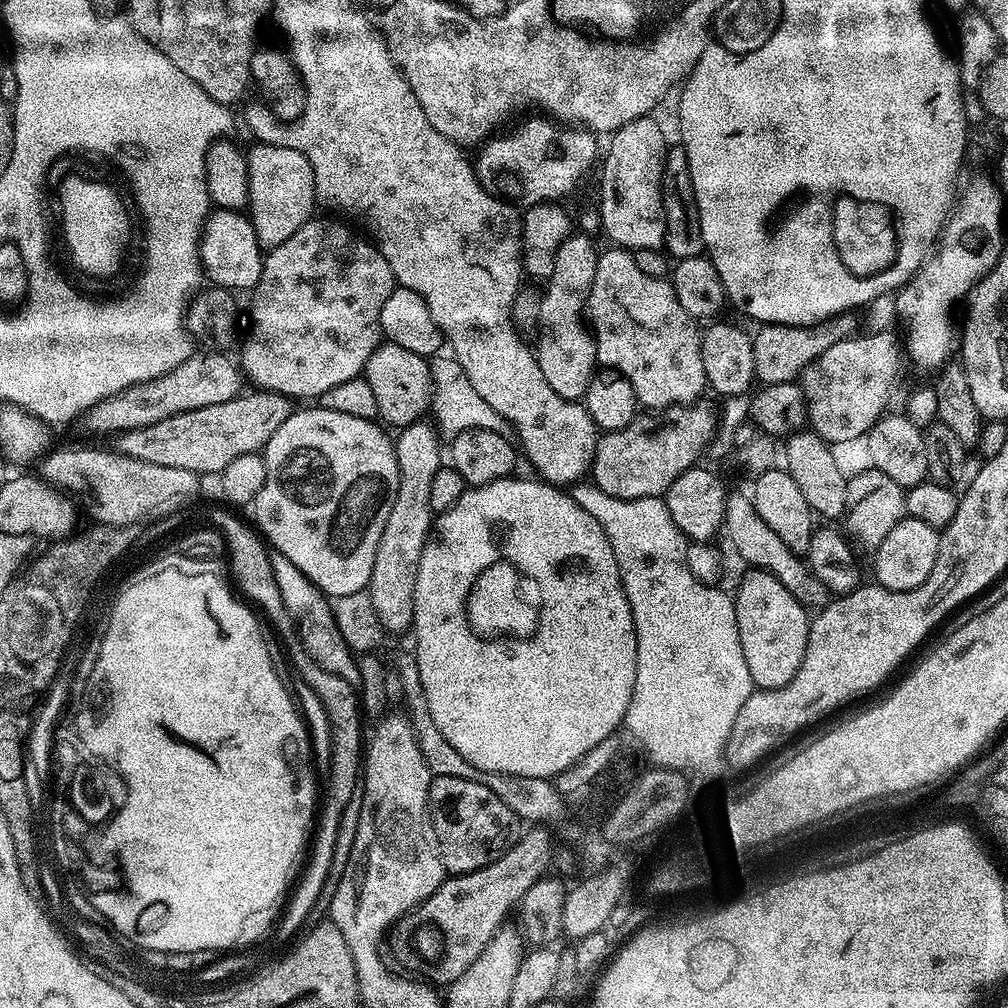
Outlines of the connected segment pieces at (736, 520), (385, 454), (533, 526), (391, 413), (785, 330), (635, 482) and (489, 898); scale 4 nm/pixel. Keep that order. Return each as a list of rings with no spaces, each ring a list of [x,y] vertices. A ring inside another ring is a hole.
[[[732,494],[727,497],[723,531],[728,532],[737,554],[748,566],[774,575],[805,608],[819,610],[829,602],[830,592],[827,585],[814,575],[807,563],[792,548],[786,546],[786,542],[783,542],[770,526],[766,526],[766,522],[762,522],[762,518],[758,518],[758,510],[754,510],[747,495]]]
[[[312,406],[301,407],[304,408],[301,412],[293,410],[262,449],[266,482],[262,482],[262,490],[258,490],[254,501],[254,524],[263,539],[275,551],[286,554],[325,596],[354,594],[367,589],[370,570],[374,570],[378,538],[382,538],[386,518],[390,518],[390,506],[400,477],[396,469],[396,450],[376,420],[359,420],[319,406],[308,407]]]
[[[540,478],[534,480],[495,480],[489,484],[478,484],[465,487],[462,498],[450,506],[450,510],[439,513],[435,517],[430,538],[422,550],[422,562],[418,562],[418,582],[414,586],[414,618],[412,628],[416,632],[414,651],[417,656],[418,673],[421,674],[422,688],[425,690],[426,703],[430,708],[430,716],[435,726],[442,732],[446,741],[462,754],[464,759],[484,771],[500,771],[502,774],[529,775],[530,778],[555,778],[566,766],[570,766],[590,746],[598,746],[602,738],[613,735],[624,722],[624,715],[630,706],[630,698],[634,694],[634,678],[636,677],[636,627],[630,610],[630,602],[623,589],[622,578],[619,577],[618,562],[611,550],[610,542],[598,524],[574,502],[563,487],[545,482]],[[501,556],[513,564],[516,572],[524,572],[534,582],[542,586],[542,594],[546,601],[544,626],[540,629],[535,642],[525,642],[523,646],[517,641],[508,642],[504,648],[504,660],[492,660],[492,648],[480,636],[472,633],[472,624],[465,621],[463,603],[465,595],[476,586],[478,574],[488,572],[491,564]]]
[[[382,342],[370,354],[362,373],[370,382],[374,395],[378,398],[378,417],[385,425],[393,424],[396,430],[415,424],[424,411],[429,411],[433,403],[433,385],[429,361],[397,344]]]
[[[844,313],[813,324],[811,328],[794,327],[792,324],[763,324],[753,335],[754,366],[757,381],[765,384],[788,384],[799,379],[805,369],[821,357],[831,346],[848,340],[858,331],[858,320],[855,313]]]
[[[677,406],[675,408],[667,409],[663,414],[640,414],[636,419],[627,424],[625,428],[619,428],[613,432],[604,432],[596,441],[596,453],[592,459],[592,467],[590,469],[591,483],[600,487],[606,494],[613,495],[614,498],[620,499],[640,499],[650,498],[651,496],[663,497],[668,491],[668,487],[674,482],[676,478],[688,468],[693,467],[697,463],[696,460],[700,455],[705,455],[706,449],[709,447],[713,439],[714,433],[714,412],[708,408],[700,408],[701,406]]]
[[[532,826],[528,829],[530,829],[529,832],[525,836],[523,833],[512,847],[507,848],[497,860],[473,872],[449,875],[440,888],[434,890],[434,894],[430,894],[416,907],[408,909],[399,920],[395,921],[394,927],[387,937],[386,948],[392,951],[397,969],[405,968],[405,970],[400,970],[407,973],[409,977],[420,982],[427,982],[432,986],[437,986],[436,984],[450,985],[462,974],[466,974],[469,966],[496,937],[498,929],[507,921],[504,919],[507,916],[509,919],[510,913],[526,894],[526,890],[549,871],[553,837],[548,837],[549,829],[544,826]]]

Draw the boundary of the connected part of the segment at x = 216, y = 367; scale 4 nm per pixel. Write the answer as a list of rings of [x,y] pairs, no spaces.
[[[197,351],[182,366],[178,366],[175,370],[168,373],[167,376],[162,376],[159,380],[149,382],[143,386],[129,388],[127,392],[123,392],[111,400],[88,409],[86,421],[88,420],[89,426],[96,432],[119,434],[121,432],[128,432],[132,428],[145,428],[151,424],[156,424],[162,418],[170,418],[179,412],[198,410],[202,406],[218,406],[218,402],[230,402],[241,395],[243,388],[240,387],[246,384],[245,377],[242,375],[237,361],[233,357],[232,361],[230,357],[231,355],[223,352]]]

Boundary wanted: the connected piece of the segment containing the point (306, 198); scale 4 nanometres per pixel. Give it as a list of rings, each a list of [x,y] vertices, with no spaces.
[[[253,143],[252,149],[247,149],[248,157],[248,207],[254,230],[258,234],[261,248],[271,250],[282,246],[286,238],[298,234],[305,222],[313,219],[315,208],[318,208],[316,187],[314,186],[314,170],[310,162],[299,150],[290,150],[286,146]]]

